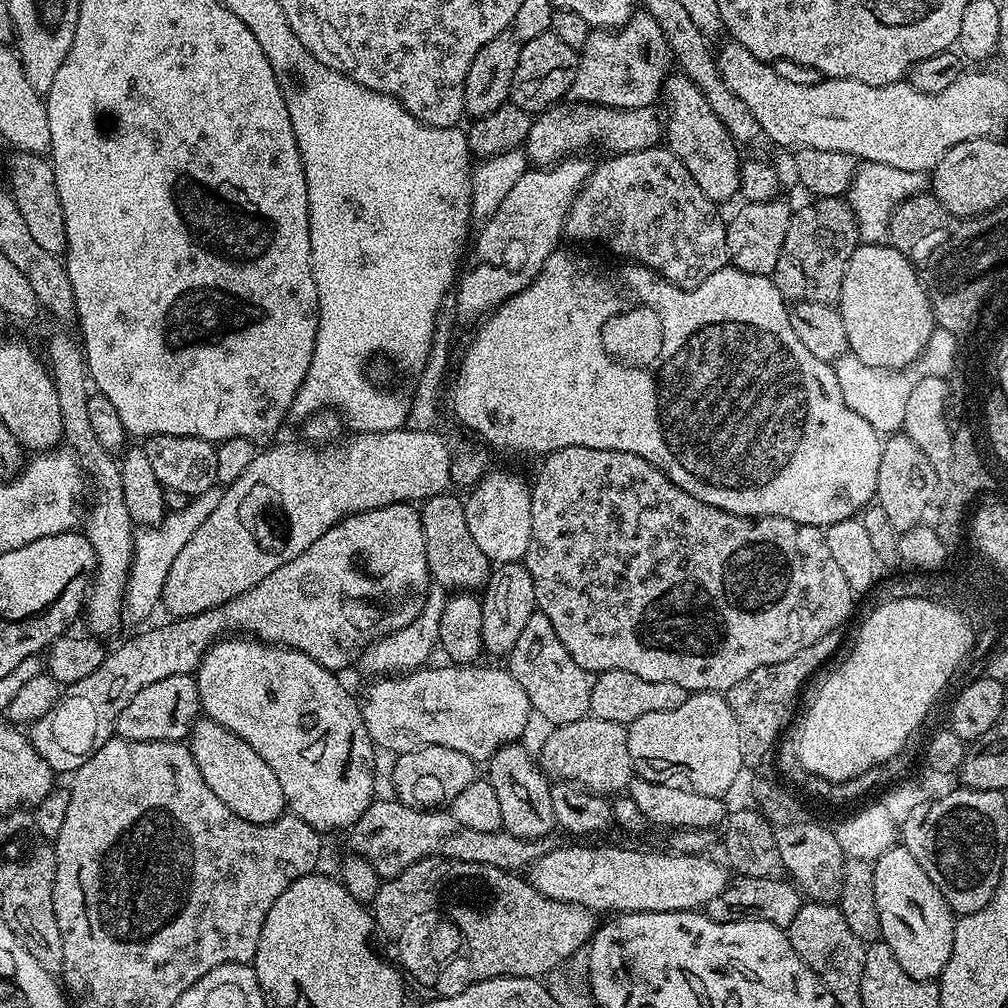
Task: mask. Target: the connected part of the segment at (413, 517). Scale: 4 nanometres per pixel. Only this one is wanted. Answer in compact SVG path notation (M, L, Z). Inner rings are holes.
M391 504L390 506L382 506L378 510L355 512L354 515L341 520L340 523L333 526L330 530L326 530L326 534L322 534L322 538L318 538L318 542L314 542L314 546L302 550L302 554L298 554L298 558L290 558L290 562L278 566L278 570L274 570L274 574L266 574L266 578L262 578L262 582L250 586L250 590L246 590L242 594L230 598L226 603L206 610L197 616L176 618L171 621L173 624L164 624L161 628L150 629L149 632L140 632L137 636L130 637L125 644L118 645L113 652L111 649L105 655L102 666L98 666L98 670L94 670L94 674L88 675L87 678L82 678L82 682L74 682L67 685L61 691L55 706L46 714L42 714L42 718L38 718L30 725L30 739L34 750L38 750L38 754L42 754L45 762L52 767L53 773L60 774L60 772L65 772L65 774L71 774L78 771L90 758L94 758L94 754L98 754L98 750L102 750L102 746L108 740L116 736L118 714L122 714L123 708L130 703L130 698L134 698L134 694L138 694L138 690L146 690L146 686L151 686L154 682L162 682L162 678L193 675L196 669L199 668L202 658L209 648L217 640L227 637L229 634L254 634L255 639L263 643L274 644L281 648L293 648L296 652L301 652L310 658L314 658L314 662L326 666L331 672L337 674L343 673L343 668L348 668L351 664L353 667L359 661L360 653L369 644L373 644L375 640L380 639L382 636L389 636L391 632L397 632L406 626L410 626L410 622L414 622L418 618L418 614L424 608L425 600L430 595L428 584L430 585L430 577L428 574L426 534L422 532L420 513L412 504Z

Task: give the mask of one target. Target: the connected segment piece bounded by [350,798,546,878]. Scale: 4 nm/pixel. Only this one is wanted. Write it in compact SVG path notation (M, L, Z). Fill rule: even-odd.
M395 798L373 799L362 818L358 818L358 822L352 825L350 835L352 844L356 847L353 849L368 860L382 878L402 874L406 866L414 866L414 862L431 856L478 862L486 866L505 868L507 872L516 872L527 869L546 851L544 840L523 840L503 830L470 830L467 826L462 826L462 822L455 820L451 811L411 808Z

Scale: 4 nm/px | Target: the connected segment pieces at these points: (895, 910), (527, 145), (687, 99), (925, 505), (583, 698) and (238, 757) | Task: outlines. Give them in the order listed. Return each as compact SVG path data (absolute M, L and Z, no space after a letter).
M897 846L886 850L874 861L874 902L878 902L878 922L882 922L880 940L886 946L890 946L890 954L898 958L898 966L910 974L915 980L935 981L942 974L946 962L950 962L950 950L954 950L954 930L956 929L957 917L951 906L942 898L938 886L930 882L930 874L918 866L918 858L910 854L903 846Z
M560 102L555 106L546 107L535 117L530 126L530 134L525 138L522 148L527 159L536 166L555 164L573 154L583 153L583 148L591 144L608 144L608 152L637 152L643 148L659 145L662 140L662 120L655 116L652 108L607 108L601 104L581 104L579 102Z
M672 74L664 81L663 104L665 110L668 111L668 120L666 116L666 147L680 159L682 166L686 166L686 170L690 170L690 178L694 178L694 182L698 182L702 194L706 194L706 198L710 198L713 202L721 202L720 200L730 199L732 195L736 196L740 191L742 163L742 155L740 156L738 150L740 148L737 142L732 139L726 126L719 120L718 115L711 110L706 95L690 77L685 74Z
M892 434L883 441L878 462L878 482L876 483L875 503L886 510L891 525L898 533L909 532L925 519L924 511L929 511L930 493L934 490L934 481L925 455L921 455L918 446L910 442L903 434Z
M539 610L532 613L530 622L526 622L522 634L518 634L518 642L506 657L506 667L518 686L526 690L533 713L549 720L549 725L578 722L583 716L589 715L590 690L594 690L596 676L570 658L570 650L562 646L562 638L554 634L554 626L550 626L550 618L546 618L546 614Z
M200 718L191 730L190 747L198 770L202 770L202 778L206 778L206 786L210 786L238 818L246 818L246 822L255 824L269 824L285 815L282 786L274 770L270 770L266 761L254 751L254 746L242 742L238 734L226 730L226 726L218 726L218 722Z

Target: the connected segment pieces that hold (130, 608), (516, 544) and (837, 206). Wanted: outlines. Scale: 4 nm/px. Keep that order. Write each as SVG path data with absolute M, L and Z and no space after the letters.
M219 485L211 487L202 495L193 497L186 510L168 512L159 524L143 525L133 533L135 542L132 551L132 570L128 575L127 590L124 595L125 615L128 618L142 620L156 608L159 609L170 567L174 564L179 551L193 537L194 531L198 530L198 527L218 510L223 493L223 487Z
M489 471L471 489L472 492L464 500L464 509L466 510L466 526L470 526L470 534L474 537L474 542L482 554L493 565L514 564L523 561L528 553L530 546L530 498L531 491L526 490L526 484L523 484L516 476L511 476L508 472Z
M826 196L797 207L790 218L790 226L786 226L786 242L782 242L782 254L778 254L778 266L772 271L771 279L776 288L783 294L785 301L822 302L839 305L842 294L842 278L846 274L846 266L850 262L850 254L854 254L856 245L861 243L860 227L854 218L852 208L847 199L839 196Z

